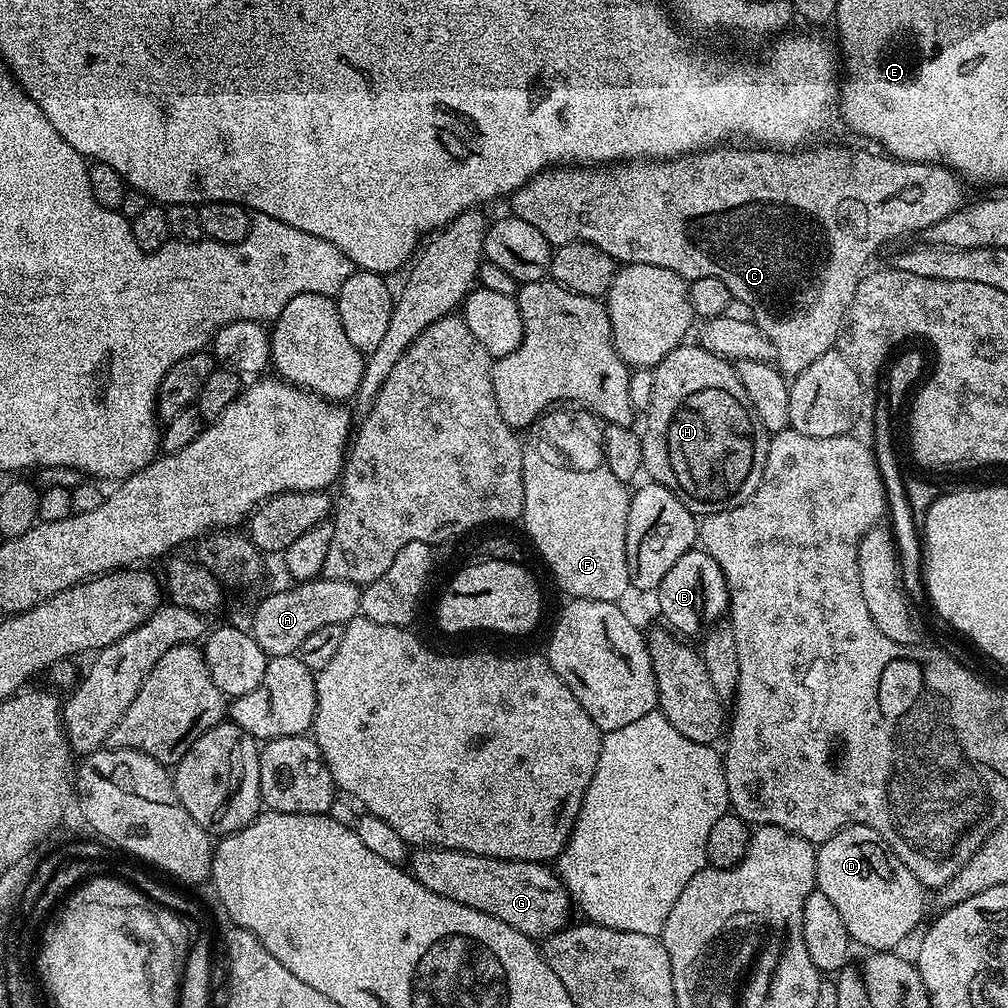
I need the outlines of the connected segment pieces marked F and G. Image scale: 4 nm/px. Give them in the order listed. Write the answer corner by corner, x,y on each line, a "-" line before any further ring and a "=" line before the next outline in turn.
556,406
537,418
536,423
527,429
522,443
522,525
528,531
533,546
540,551
541,558
548,563
557,586
565,588
569,597
578,600
623,601
623,596
630,592
626,562
626,522
630,492
621,480
610,474
610,466
606,466
601,421
587,410
=
416,848
410,856
410,871
412,877
426,886
426,890
434,890
434,894
462,902
462,906
470,906
470,910
490,914
490,918
498,918
506,922
506,926
514,926
514,930
531,936
537,942
569,927
568,915
574,912
574,901
559,875
551,867
534,860
499,860
449,848

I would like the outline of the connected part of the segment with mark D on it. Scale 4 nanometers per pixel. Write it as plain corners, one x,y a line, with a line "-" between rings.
851,824
817,847
816,886
822,894
826,894
826,898
830,898
830,902
834,902
842,922
846,922
848,935
859,947
861,944
868,948
864,950
886,952
899,949
899,944
919,926
924,916
924,885
914,878
914,874
910,874
910,870
906,870
878,830
870,830
870,826

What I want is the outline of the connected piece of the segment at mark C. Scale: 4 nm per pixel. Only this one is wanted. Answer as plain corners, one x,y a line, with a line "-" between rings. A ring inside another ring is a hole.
717,146
706,152
674,160
655,162
617,162
611,166
553,166
540,172
530,182
526,182
510,197
511,215
530,222
548,239
553,246
569,244
571,240
581,240
598,246
610,258
625,264
649,264
674,270
683,280
689,282
698,278
719,278
732,291
732,299
746,302
750,306
752,318
762,334
773,343
776,351
775,363
785,377
794,378
822,354
833,351
840,330
844,326
844,315
858,290
858,282
866,275
868,259
883,244
904,236
907,232
923,232
934,222
942,222
962,206
965,199
961,177
942,164
911,164
897,160
887,154
875,156
872,152
851,152
848,148
818,148
814,152
801,150
767,150
762,146

